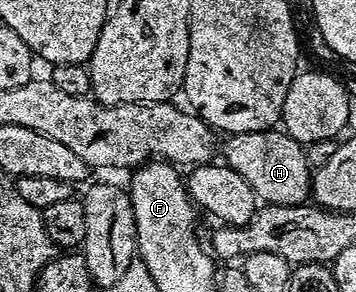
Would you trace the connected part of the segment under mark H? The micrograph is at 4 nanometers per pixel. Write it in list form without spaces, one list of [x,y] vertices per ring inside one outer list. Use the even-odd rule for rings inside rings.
[[[283,129],[259,130],[234,134],[223,139],[223,161],[236,170],[261,203],[274,206],[298,206],[309,201],[312,192],[313,167],[308,165],[305,147],[293,140]]]

